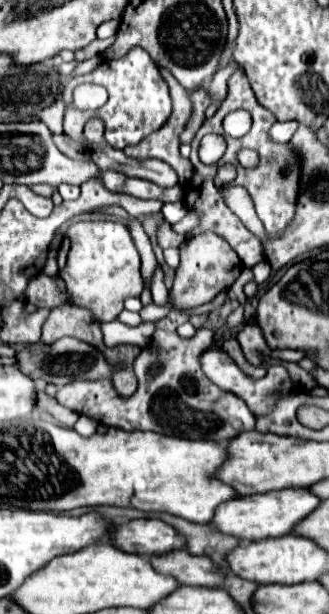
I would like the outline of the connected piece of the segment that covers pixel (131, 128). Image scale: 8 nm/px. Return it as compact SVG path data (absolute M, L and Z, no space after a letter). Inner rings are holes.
M133 48L119 60L103 60L93 72L71 78L71 82L65 88L65 98L63 100L67 104L65 120L63 120L63 130L67 132L67 136L71 136L73 140L81 142L81 132L83 132L85 122L89 118L99 118L105 124L105 140L113 148L125 148L129 144L141 142L151 132L159 130L161 124L171 114L169 86L163 80L163 76L161 76L159 68L155 66L155 62L151 62L151 56L143 48ZM85 82L101 84L109 92L107 104L101 106L95 112L93 110L77 110L77 108L71 106L73 104L73 90L75 90L75 86L85 84Z

